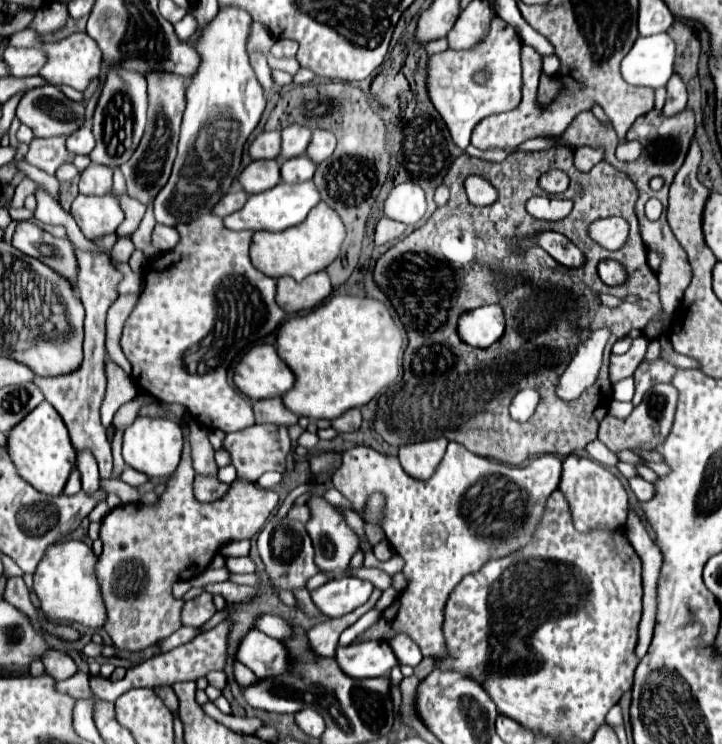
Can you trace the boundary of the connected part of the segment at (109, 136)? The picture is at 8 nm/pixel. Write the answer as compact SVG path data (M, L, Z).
M113 65L107 75L99 103L93 113L93 135L95 135L95 151L91 151L91 161L107 167L119 167L125 163L135 147L141 141L147 121L147 83L145 77L137 71L129 71L121 65Z

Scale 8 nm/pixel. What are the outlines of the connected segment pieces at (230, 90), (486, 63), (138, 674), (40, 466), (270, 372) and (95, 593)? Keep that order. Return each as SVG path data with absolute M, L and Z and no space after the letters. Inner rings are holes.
M235 5L219 7L219 13L211 19L211 23L203 25L195 49L201 57L197 73L191 77L187 87L187 109L183 113L181 125L181 139L179 139L179 153L173 165L173 173L167 181L167 187L159 191L155 197L155 219L163 225L175 223L189 223L191 219L199 217L199 213L211 213L211 207L221 199L223 189L231 187L233 179L239 175L241 153L247 137L257 127L261 113L265 109L265 93L257 77L253 77L253 69L247 57L247 41L251 35L253 19L251 15Z
M499 15L493 17L489 33L471 49L453 51L447 49L437 53L427 63L427 77L425 77L427 95L433 107L443 117L453 143L459 149L465 149L471 139L473 127L489 115L509 111L509 105L519 103L519 87L521 87L521 39L517 31L505 23ZM479 69L487 69L491 79L485 85L477 85L471 75Z
M225 619L217 627L197 635L193 641L189 641L181 647L175 647L167 653L161 653L161 655L157 655L157 657L153 657L133 669L127 669L127 675L121 681L109 681L101 675L97 675L97 677L91 675L91 679L89 679L91 691L95 697L99 697L103 701L115 701L119 695L123 695L125 691L135 689L135 687L157 687L157 685L173 685L177 681L197 681L199 677L205 677L209 671L225 667L229 629L231 629L231 619Z
M47 401L37 405L9 431L7 451L17 469L17 475L45 495L59 495L63 491L75 463L75 449L71 447L67 427L55 407Z
M263 343L251 347L233 371L237 389L251 401L281 397L293 387L291 369L279 359L273 345Z
M83 541L55 543L47 549L47 557L39 563L33 575L33 589L49 621L71 619L89 627L101 627L105 623L105 607L99 593L99 585L95 581L95 561L97 557Z

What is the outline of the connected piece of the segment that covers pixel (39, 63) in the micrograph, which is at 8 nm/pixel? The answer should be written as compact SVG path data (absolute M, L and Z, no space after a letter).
M9 45L3 53L5 63L11 67L13 77L37 75L47 63L47 53L41 47L13 47Z

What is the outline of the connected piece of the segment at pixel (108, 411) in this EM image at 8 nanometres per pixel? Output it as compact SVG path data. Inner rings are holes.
M107 359L105 373L107 373L107 379L109 379L109 387L107 387L103 405L101 405L101 423L105 427L109 427L111 421L113 421L115 411L123 403L131 401L137 395L137 387L133 385L131 377L117 363L113 363L111 359Z

